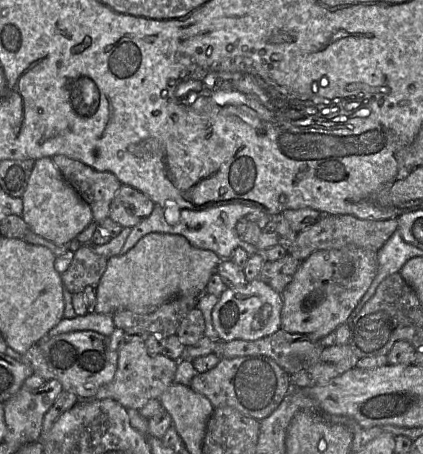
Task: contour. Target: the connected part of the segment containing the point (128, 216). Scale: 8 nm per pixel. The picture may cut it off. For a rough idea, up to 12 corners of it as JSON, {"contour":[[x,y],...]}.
{"contour":[[122,184],[109,218],[132,228],[147,218],[155,203]]}

